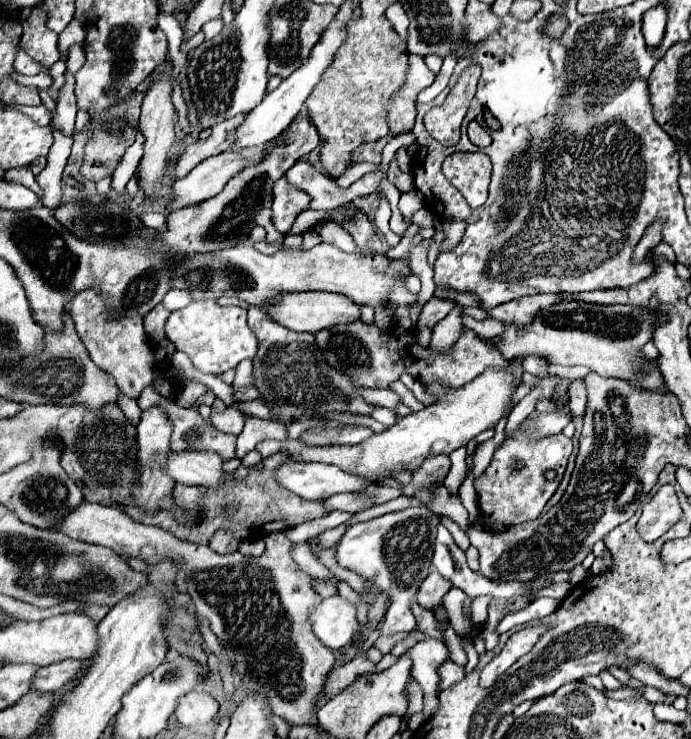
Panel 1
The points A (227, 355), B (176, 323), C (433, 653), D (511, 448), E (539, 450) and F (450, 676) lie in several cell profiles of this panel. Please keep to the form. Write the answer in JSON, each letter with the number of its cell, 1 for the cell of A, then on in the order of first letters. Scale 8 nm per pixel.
{"A":1,"B":1,"C":2,"D":3,"E":3,"F":4}

